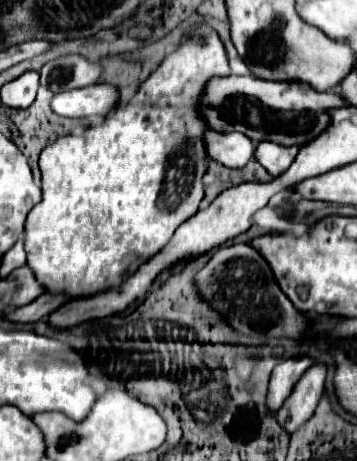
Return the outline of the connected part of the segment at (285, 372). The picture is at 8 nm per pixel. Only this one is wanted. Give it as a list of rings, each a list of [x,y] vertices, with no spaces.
[[[305,357],[305,359],[285,359],[285,361],[281,361],[273,369],[271,383],[269,383],[269,397],[267,397],[269,409],[277,411],[283,405],[283,401],[289,397],[293,385],[299,381],[303,371],[309,369],[311,365],[313,365],[311,357]]]

